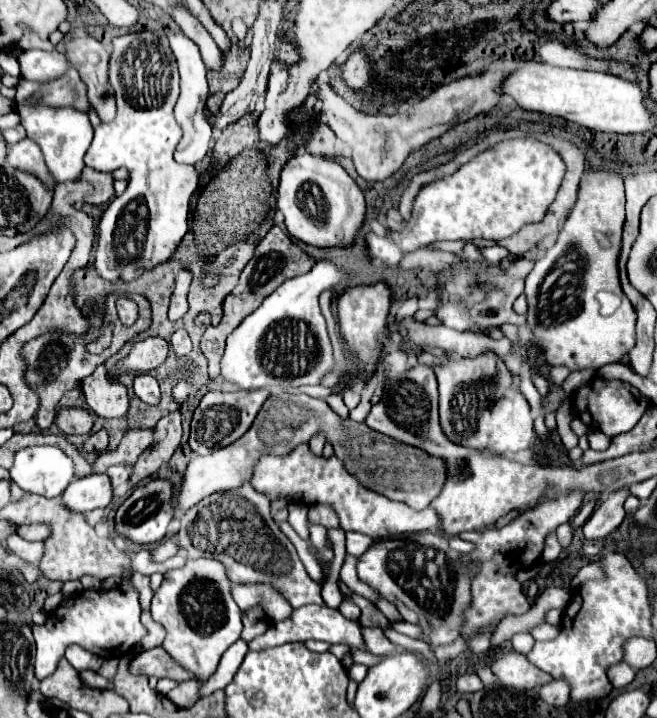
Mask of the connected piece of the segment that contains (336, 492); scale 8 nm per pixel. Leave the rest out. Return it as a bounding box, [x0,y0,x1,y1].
[250,444,438,538]

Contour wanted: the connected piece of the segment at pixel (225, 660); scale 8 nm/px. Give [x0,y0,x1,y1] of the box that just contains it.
[198,640,248,698]

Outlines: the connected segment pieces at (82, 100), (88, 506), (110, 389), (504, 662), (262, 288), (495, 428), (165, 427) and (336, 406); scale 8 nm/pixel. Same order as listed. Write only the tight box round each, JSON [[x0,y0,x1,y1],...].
[[16,68,90,112],[60,474,112,514],[81,366,128,416],[490,652,552,690],[202,226,314,378],[434,352,534,454],[130,412,182,488],[326,392,348,420]]

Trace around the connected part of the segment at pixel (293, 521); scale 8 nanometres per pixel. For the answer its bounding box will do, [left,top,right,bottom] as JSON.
[288,504,308,538]

